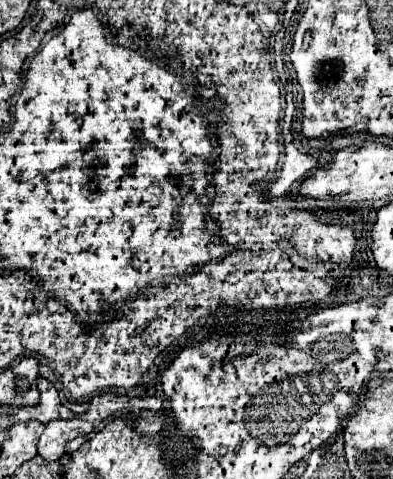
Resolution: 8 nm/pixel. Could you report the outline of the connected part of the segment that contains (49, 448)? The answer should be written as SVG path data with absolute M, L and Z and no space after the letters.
M74 416L70 420L50 420L42 432L40 456L48 462L58 460L66 452L66 444L78 436L84 434L84 424L80 416Z

